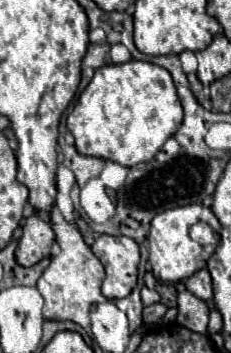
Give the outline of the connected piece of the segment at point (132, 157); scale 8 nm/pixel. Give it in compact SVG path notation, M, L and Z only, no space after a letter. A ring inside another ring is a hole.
M127 61L121 65L99 67L79 95L67 117L67 129L75 137L75 149L81 155L135 167L153 159L163 143L177 131L183 119L183 107L173 87L169 71L149 61Z

